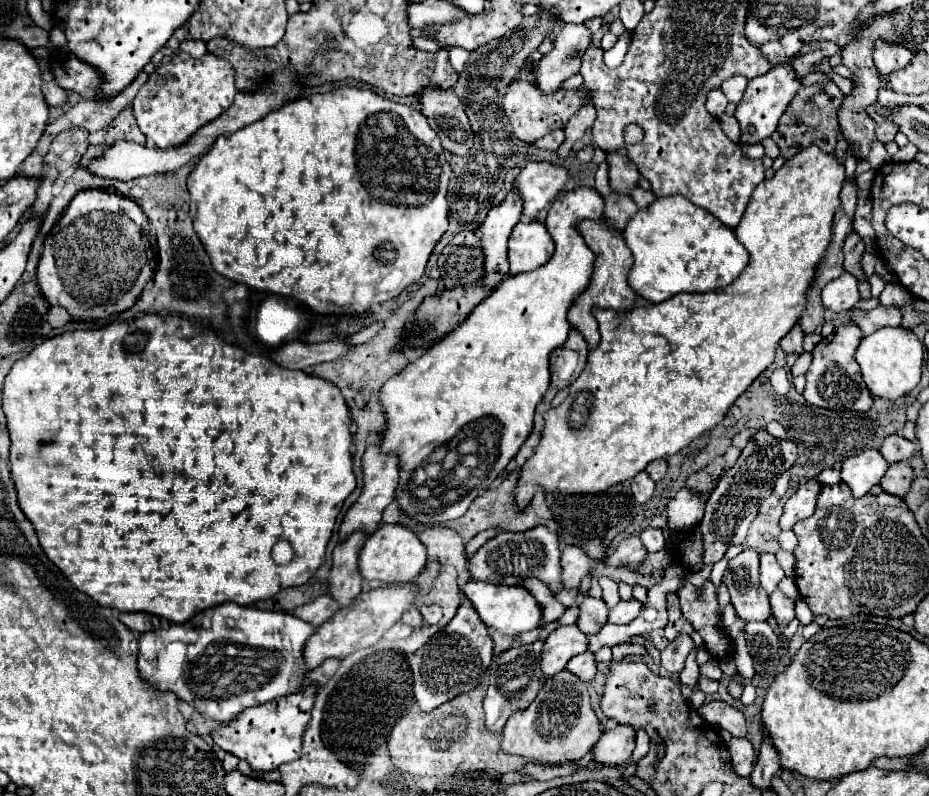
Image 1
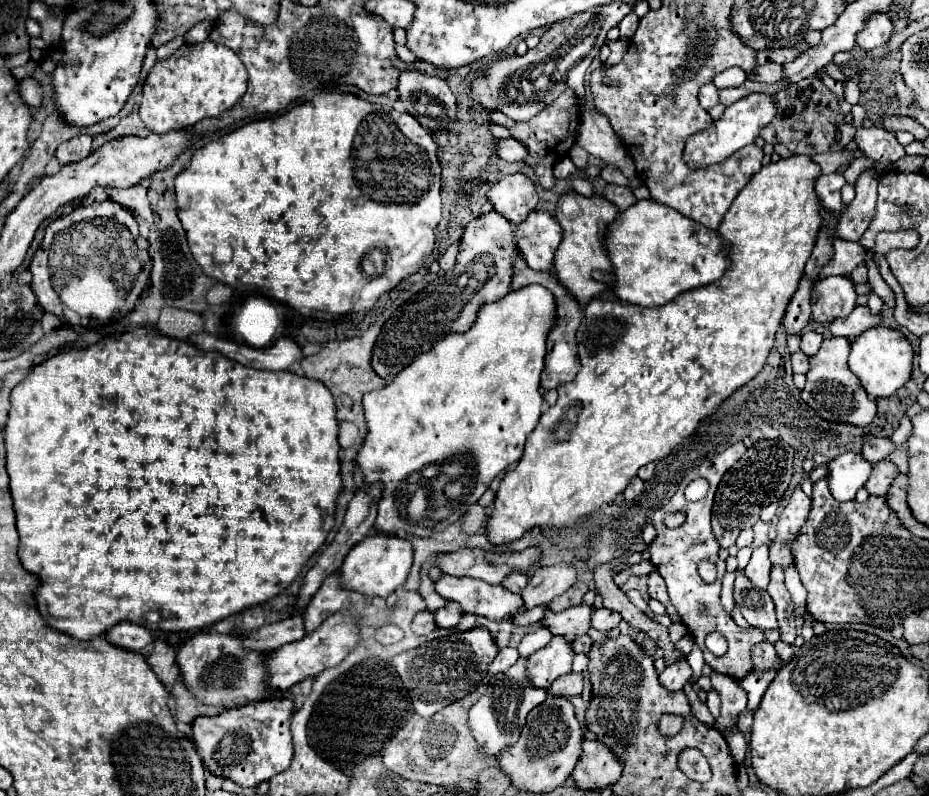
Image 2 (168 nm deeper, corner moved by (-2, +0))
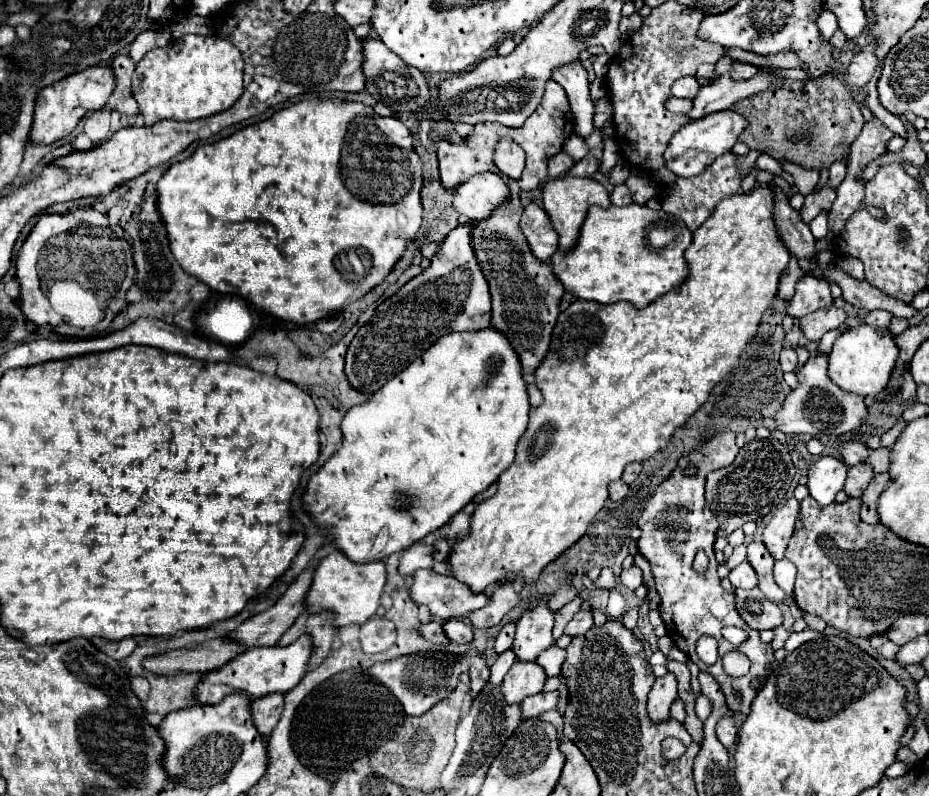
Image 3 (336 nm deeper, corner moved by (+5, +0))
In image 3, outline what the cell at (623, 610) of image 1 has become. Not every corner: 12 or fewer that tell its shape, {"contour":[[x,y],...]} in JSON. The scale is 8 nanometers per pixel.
{"contour":[[577,611],[565,635],[585,635],[593,625],[591,611]]}

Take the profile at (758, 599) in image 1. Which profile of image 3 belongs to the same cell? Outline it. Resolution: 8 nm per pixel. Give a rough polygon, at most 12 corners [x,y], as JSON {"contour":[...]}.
{"contour":[[737,589],[737,611],[755,631],[783,623],[781,607],[759,589]]}

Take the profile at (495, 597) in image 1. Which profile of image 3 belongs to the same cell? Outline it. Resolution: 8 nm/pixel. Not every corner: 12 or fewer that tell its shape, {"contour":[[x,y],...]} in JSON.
{"contour":[[413,573],[409,597],[439,621],[487,605],[451,575]]}

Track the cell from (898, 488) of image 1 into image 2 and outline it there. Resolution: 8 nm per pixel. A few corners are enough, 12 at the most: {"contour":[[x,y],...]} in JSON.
{"contour":[[884,459],[864,487],[872,495],[886,495],[898,467]]}

